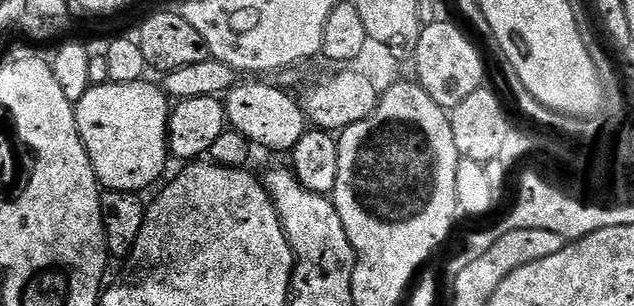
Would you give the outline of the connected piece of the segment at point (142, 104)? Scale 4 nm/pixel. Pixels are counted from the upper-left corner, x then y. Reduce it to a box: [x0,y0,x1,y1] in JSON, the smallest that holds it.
[75,79,171,194]

